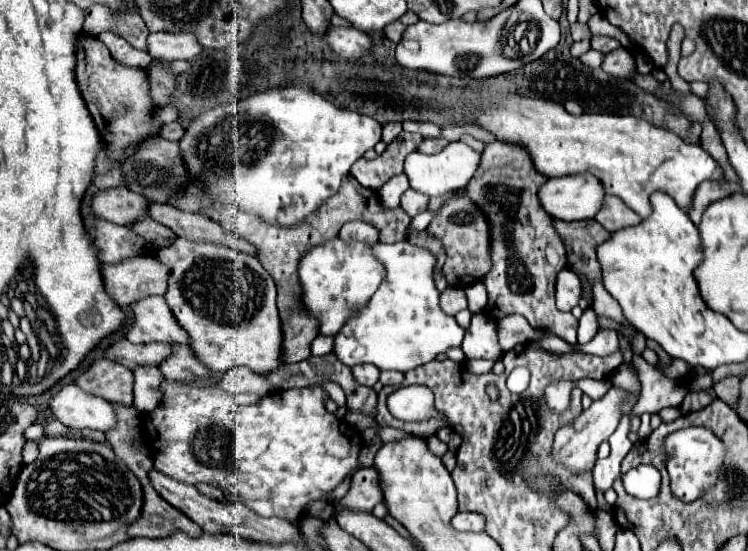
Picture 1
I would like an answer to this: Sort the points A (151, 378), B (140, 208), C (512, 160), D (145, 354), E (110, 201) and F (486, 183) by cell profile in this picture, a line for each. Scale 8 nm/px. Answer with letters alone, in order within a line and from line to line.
A
B E
C F
D

